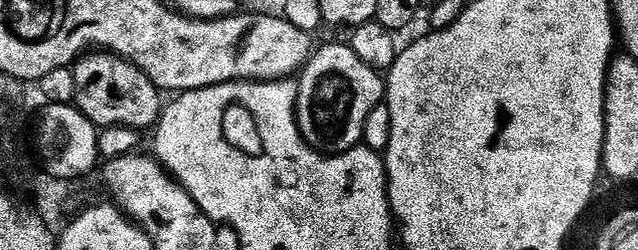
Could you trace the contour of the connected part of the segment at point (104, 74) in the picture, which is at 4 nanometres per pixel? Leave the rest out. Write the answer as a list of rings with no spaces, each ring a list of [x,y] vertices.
[[[91,52],[79,59],[73,72],[79,86],[75,104],[97,127],[127,126],[149,130],[158,123],[164,107],[162,93],[136,65],[110,52]]]

